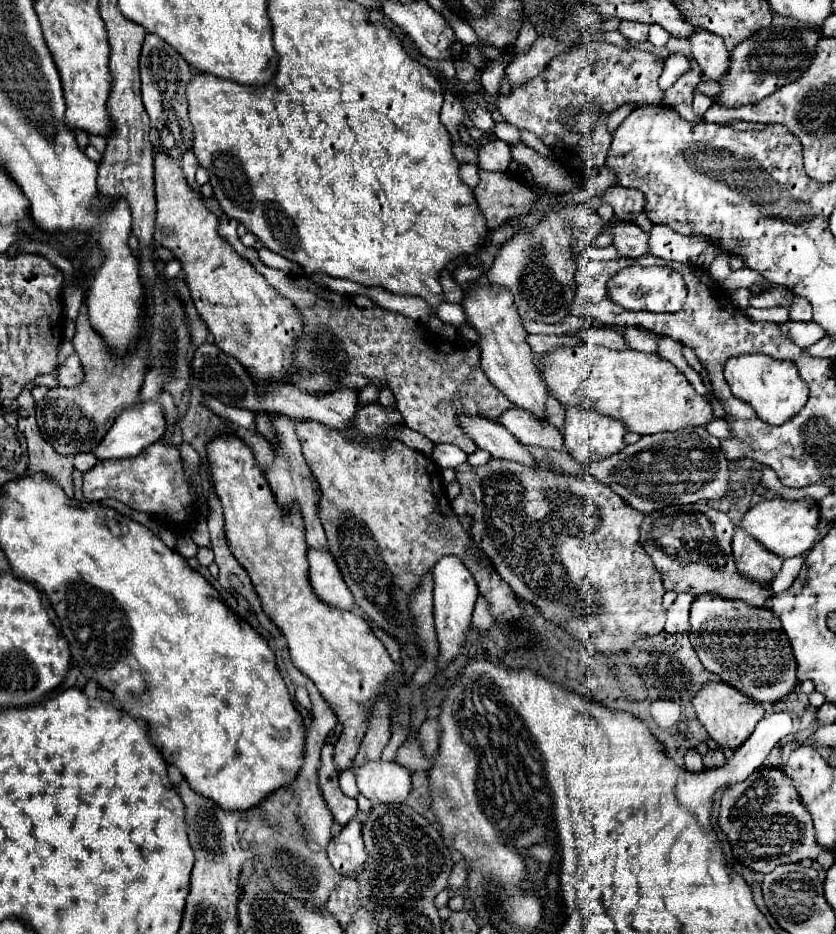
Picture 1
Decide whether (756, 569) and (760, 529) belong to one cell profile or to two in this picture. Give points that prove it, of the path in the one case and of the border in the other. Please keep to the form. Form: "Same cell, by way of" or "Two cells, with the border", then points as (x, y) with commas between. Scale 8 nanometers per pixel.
Two cells, with the border (738, 527), (752, 535), (759, 543), (762, 543), (769, 549), (771, 553), (775, 553), (775, 555), (784, 559)

